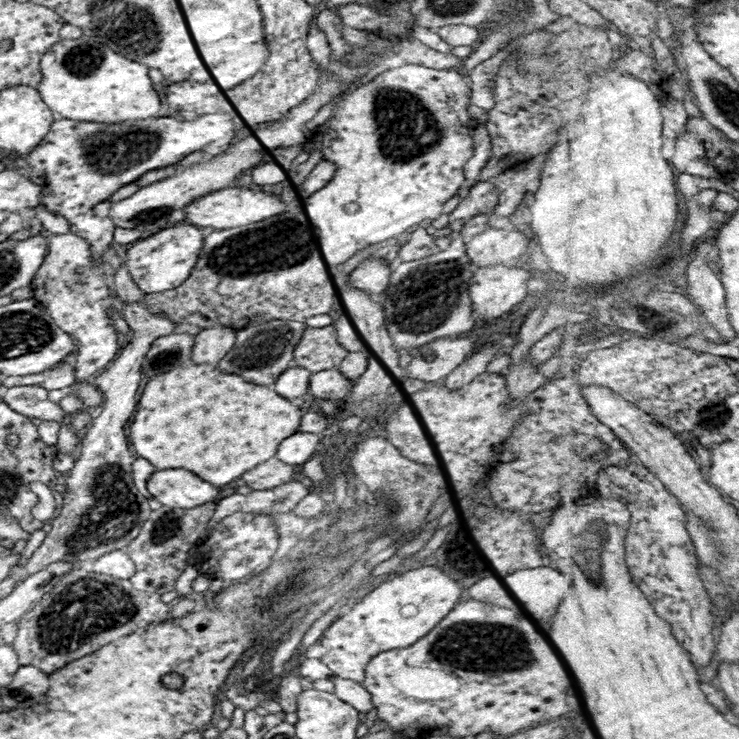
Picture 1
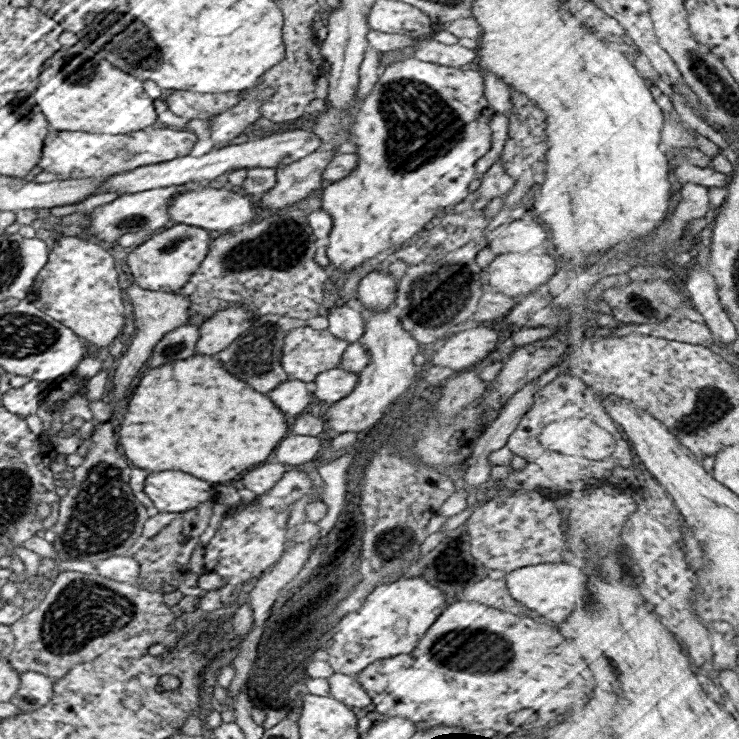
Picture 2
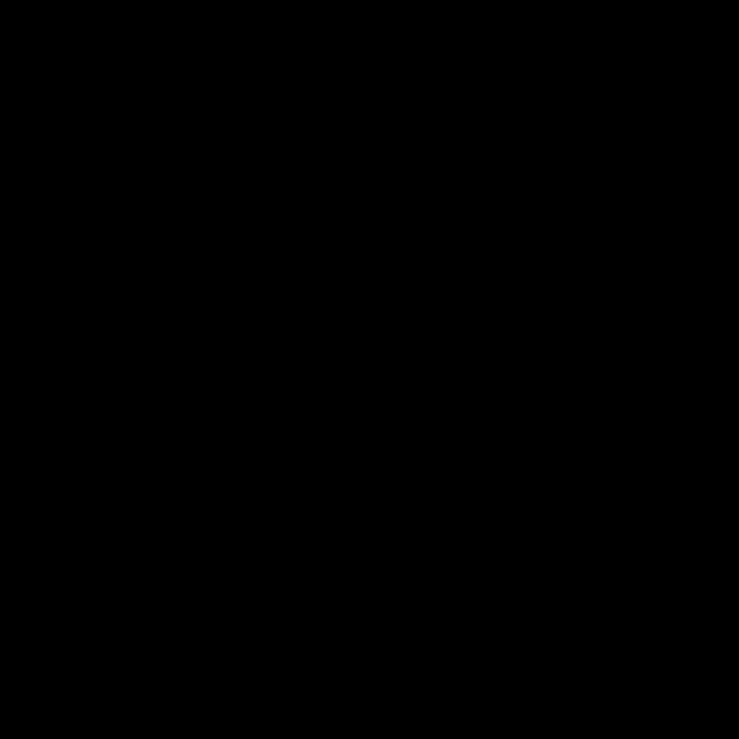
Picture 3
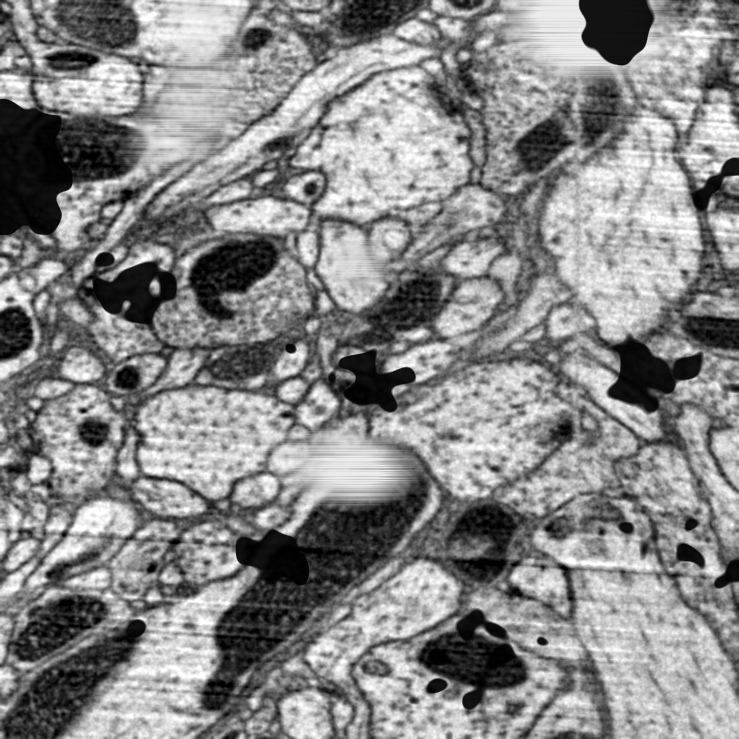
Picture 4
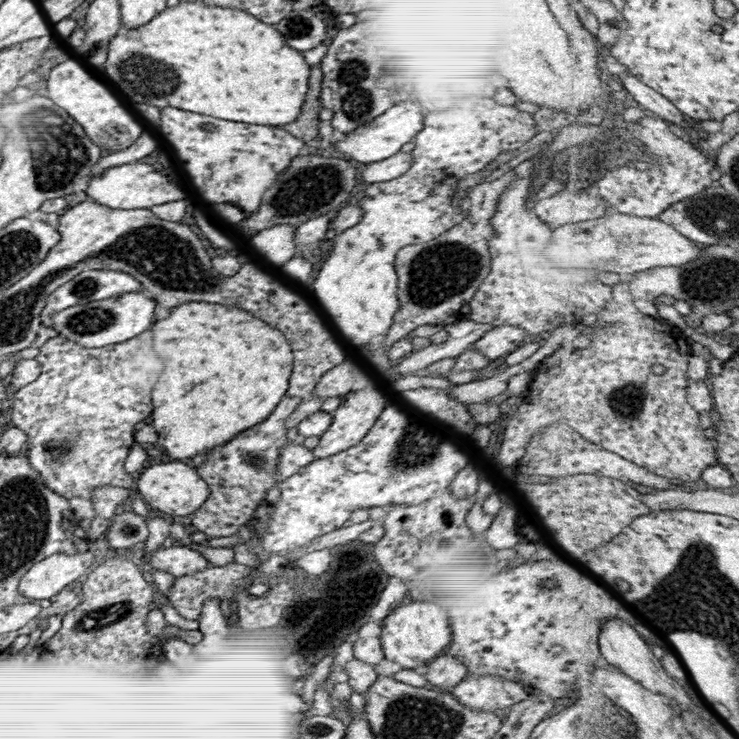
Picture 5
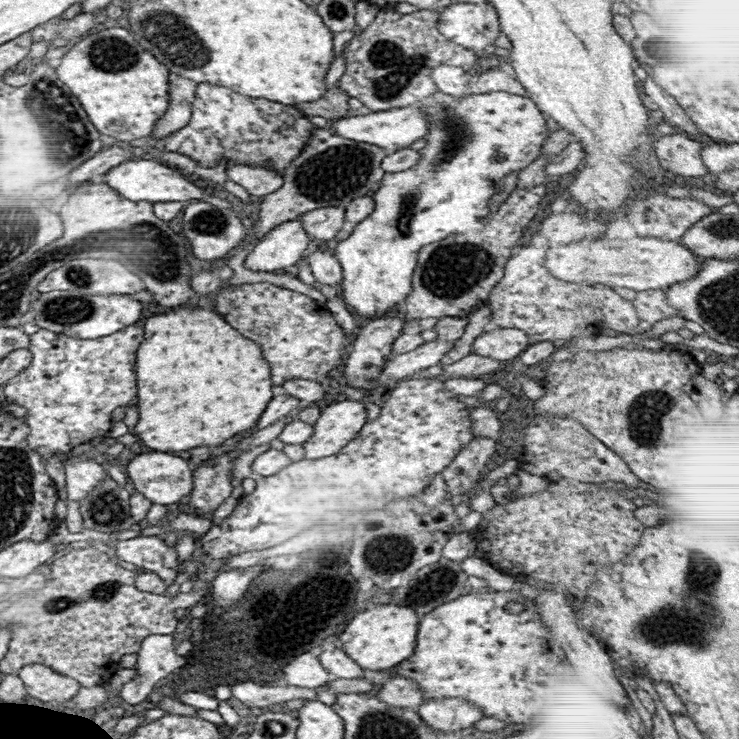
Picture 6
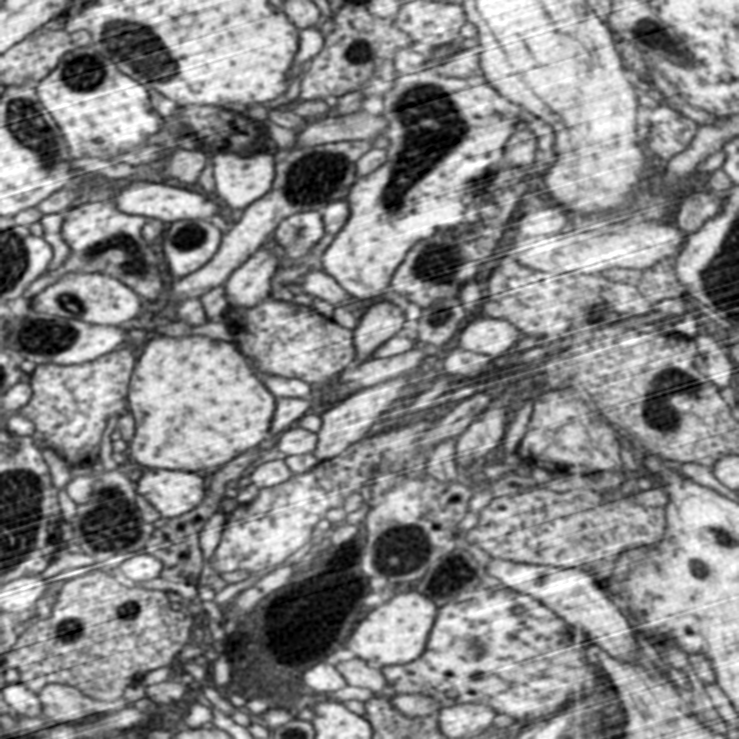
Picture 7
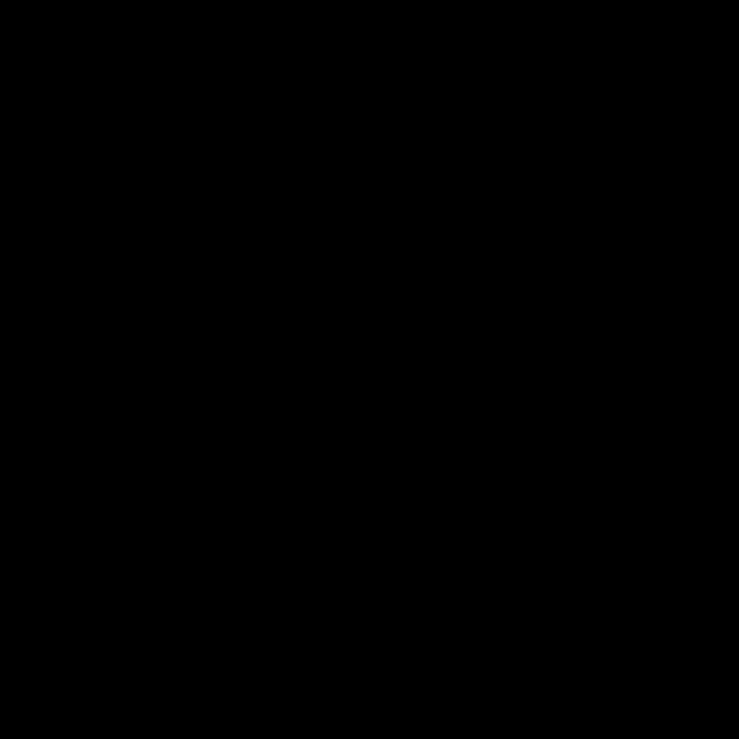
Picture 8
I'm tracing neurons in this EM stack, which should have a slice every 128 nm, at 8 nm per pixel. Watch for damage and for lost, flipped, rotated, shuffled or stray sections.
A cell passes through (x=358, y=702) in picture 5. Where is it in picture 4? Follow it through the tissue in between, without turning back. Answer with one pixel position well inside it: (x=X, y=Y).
(x=305, y=715)

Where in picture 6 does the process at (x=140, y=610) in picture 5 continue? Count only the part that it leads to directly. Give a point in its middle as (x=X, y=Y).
(x=90, y=615)

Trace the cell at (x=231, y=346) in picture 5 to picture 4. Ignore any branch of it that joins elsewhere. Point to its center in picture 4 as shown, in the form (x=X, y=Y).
(x=205, y=437)

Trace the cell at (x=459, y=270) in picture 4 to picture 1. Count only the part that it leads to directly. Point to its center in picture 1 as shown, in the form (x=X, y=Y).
(x=492, y=247)

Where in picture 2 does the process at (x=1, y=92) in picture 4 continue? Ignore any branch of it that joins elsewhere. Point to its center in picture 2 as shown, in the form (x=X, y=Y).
(x=8, y=132)

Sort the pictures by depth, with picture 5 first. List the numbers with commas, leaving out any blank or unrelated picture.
5, 6, 7, 2, 1, 4

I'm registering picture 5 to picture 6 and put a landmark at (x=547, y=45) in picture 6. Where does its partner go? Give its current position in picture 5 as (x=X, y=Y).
(x=516, y=37)

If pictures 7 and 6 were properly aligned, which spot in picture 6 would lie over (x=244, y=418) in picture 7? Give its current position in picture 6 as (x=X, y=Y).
(x=241, y=408)

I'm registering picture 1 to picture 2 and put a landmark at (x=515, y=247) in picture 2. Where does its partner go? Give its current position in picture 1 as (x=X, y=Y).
(x=507, y=252)

